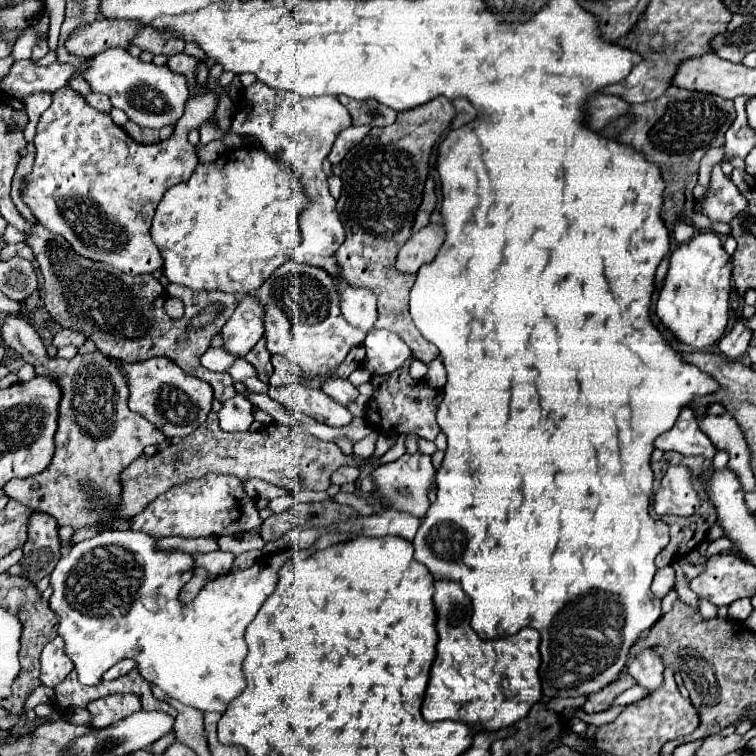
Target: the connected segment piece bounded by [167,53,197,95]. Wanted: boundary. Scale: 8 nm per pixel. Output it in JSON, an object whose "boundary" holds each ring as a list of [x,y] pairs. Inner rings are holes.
{"boundary":[[[177,53],[177,55],[169,57],[167,65],[169,65],[173,71],[183,73],[183,75],[187,77],[187,81],[189,81],[189,91],[191,91],[191,95],[195,95],[195,87],[193,87],[193,85],[195,85],[195,67],[197,67],[197,59],[191,57],[191,55],[185,55],[185,53]]]}

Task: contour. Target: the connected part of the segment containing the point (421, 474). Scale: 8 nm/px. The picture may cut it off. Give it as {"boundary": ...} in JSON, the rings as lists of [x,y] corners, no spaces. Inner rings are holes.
{"boundary":[[[413,453],[413,455],[403,455],[397,461],[379,465],[371,471],[371,479],[373,479],[373,491],[371,491],[371,499],[377,501],[379,505],[387,505],[389,509],[397,509],[397,511],[405,511],[411,513],[415,517],[423,517],[431,505],[429,501],[429,491],[431,491],[431,483],[437,475],[437,469],[431,463],[429,455],[423,453]]]}

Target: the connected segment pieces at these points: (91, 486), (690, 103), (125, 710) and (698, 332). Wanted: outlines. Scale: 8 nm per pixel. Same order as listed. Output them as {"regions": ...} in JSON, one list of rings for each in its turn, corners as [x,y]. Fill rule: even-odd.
{"regions":[[[[21,301],[19,307],[19,313],[7,317],[3,323],[3,341],[27,363],[33,363],[37,375],[53,375],[63,389],[63,399],[59,405],[53,461],[47,469],[33,477],[9,481],[3,487],[7,497],[55,517],[59,527],[69,525],[73,529],[85,529],[101,525],[107,529],[131,529],[131,519],[123,519],[119,515],[119,475],[143,453],[147,445],[163,443],[165,435],[157,431],[157,427],[153,427],[153,423],[149,423],[143,415],[129,411],[127,379],[105,355],[95,351],[73,359],[49,357],[43,341],[25,317],[25,303]]],[[[669,87],[659,99],[633,105],[635,121],[617,137],[617,141],[635,147],[645,153],[645,157],[661,167],[663,179],[667,183],[663,195],[661,217],[669,229],[683,221],[683,211],[693,209],[693,187],[697,185],[697,169],[701,157],[711,147],[723,147],[725,131],[735,119],[735,105],[719,95],[705,95],[703,91],[685,91],[679,87]]],[[[133,693],[107,695],[101,699],[95,699],[87,707],[87,711],[91,713],[91,725],[97,729],[105,729],[109,725],[115,725],[117,721],[129,717],[131,713],[135,713],[139,709],[141,709],[141,701]]],[[[703,231],[689,243],[679,245],[671,253],[671,265],[655,307],[661,323],[673,331],[679,341],[695,349],[705,349],[715,343],[723,335],[729,319],[731,271],[731,255],[723,249],[717,233]]]]}

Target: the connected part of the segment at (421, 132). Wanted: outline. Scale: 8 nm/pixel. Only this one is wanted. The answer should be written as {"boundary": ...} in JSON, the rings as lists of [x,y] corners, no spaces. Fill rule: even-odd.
{"boundary":[[[435,97],[429,103],[407,109],[403,113],[399,111],[397,121],[391,127],[371,131],[341,161],[343,191],[337,201],[337,213],[347,231],[347,239],[335,255],[337,265],[341,267],[341,277],[351,287],[367,287],[377,295],[379,319],[375,327],[397,333],[411,347],[413,355],[423,363],[435,359],[439,351],[435,345],[423,339],[411,321],[409,291],[415,283],[415,275],[397,271],[395,255],[411,237],[413,215],[421,203],[423,185],[429,173],[431,149],[441,141],[441,135],[449,127],[453,115],[455,111],[451,103],[443,97]],[[399,139],[403,139],[403,163],[401,153],[385,153],[387,149],[381,149],[389,143],[397,143]],[[395,161],[397,167],[389,167],[395,165]]]}

